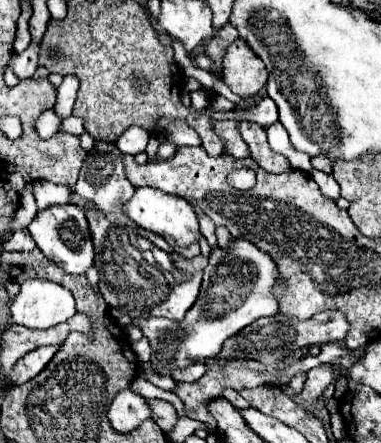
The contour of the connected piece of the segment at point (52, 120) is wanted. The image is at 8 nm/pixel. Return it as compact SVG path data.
M53 109L43 111L43 113L39 115L39 121L35 121L35 131L39 133L39 137L49 139L49 137L53 137L53 135L59 131L61 121L63 121L63 119L61 119Z

